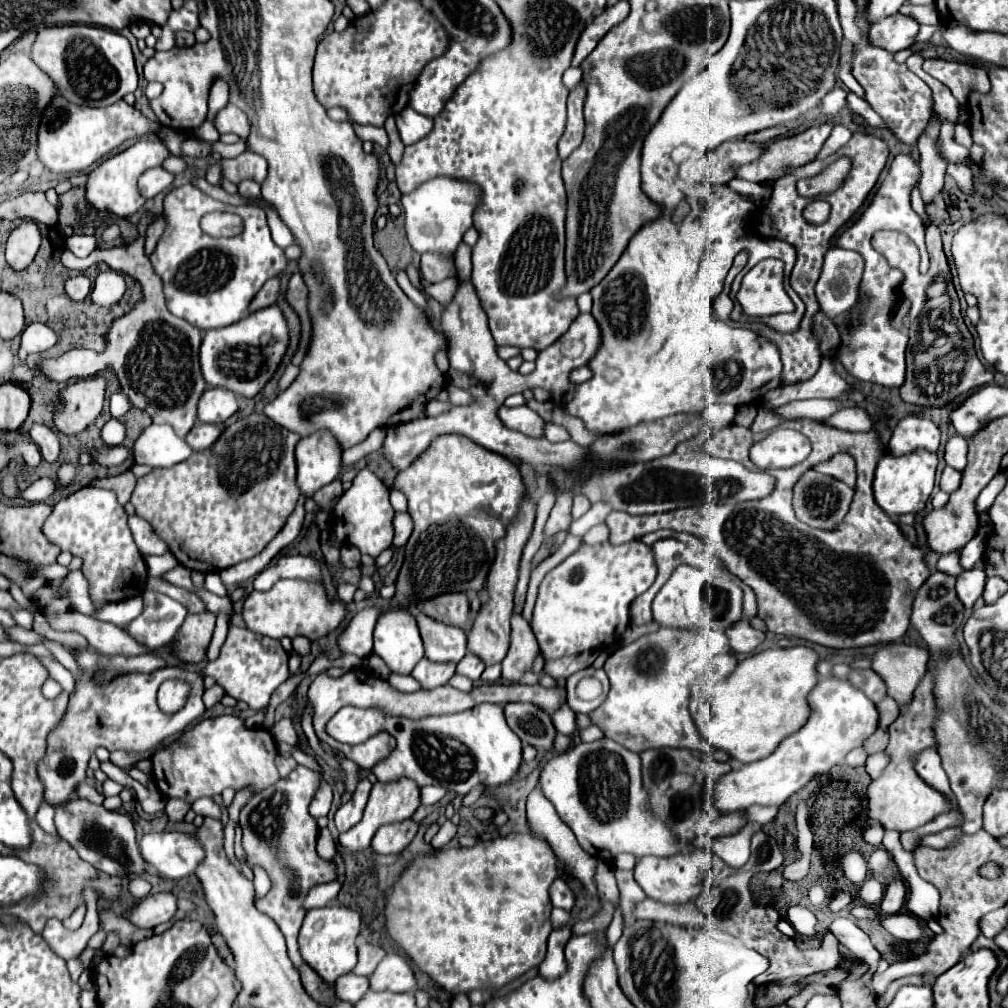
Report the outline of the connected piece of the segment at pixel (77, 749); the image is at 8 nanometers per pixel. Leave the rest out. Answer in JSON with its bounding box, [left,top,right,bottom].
[37,667,205,805]

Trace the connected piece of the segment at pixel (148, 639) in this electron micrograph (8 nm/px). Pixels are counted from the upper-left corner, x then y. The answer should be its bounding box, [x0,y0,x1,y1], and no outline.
[129,593,187,649]

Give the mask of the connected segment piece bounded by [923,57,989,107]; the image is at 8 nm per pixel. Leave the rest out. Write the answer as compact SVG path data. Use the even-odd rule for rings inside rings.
M925 59L923 63L925 73L947 85L953 93L953 97L967 107L967 99L973 91L977 93L987 93L989 91L989 79L987 71L981 67L971 67L965 63L957 61L947 61L947 59Z

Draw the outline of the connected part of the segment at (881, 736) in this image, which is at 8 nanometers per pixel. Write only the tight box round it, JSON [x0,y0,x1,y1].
[863,729,889,753]

